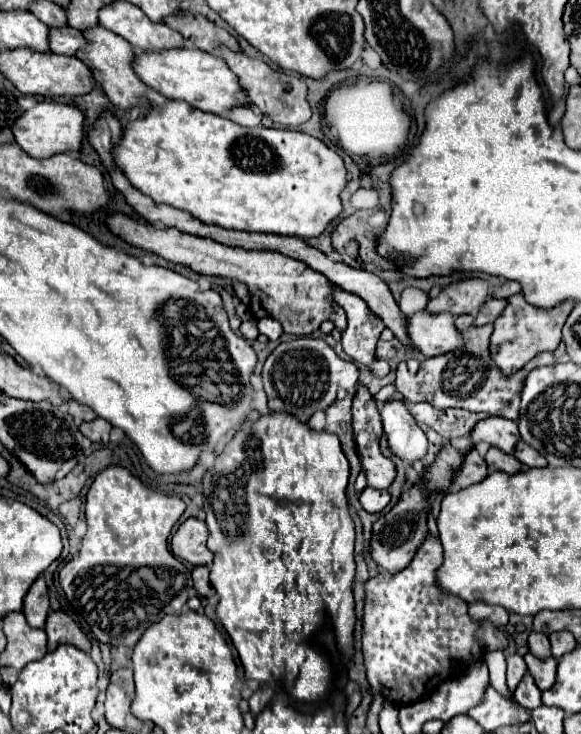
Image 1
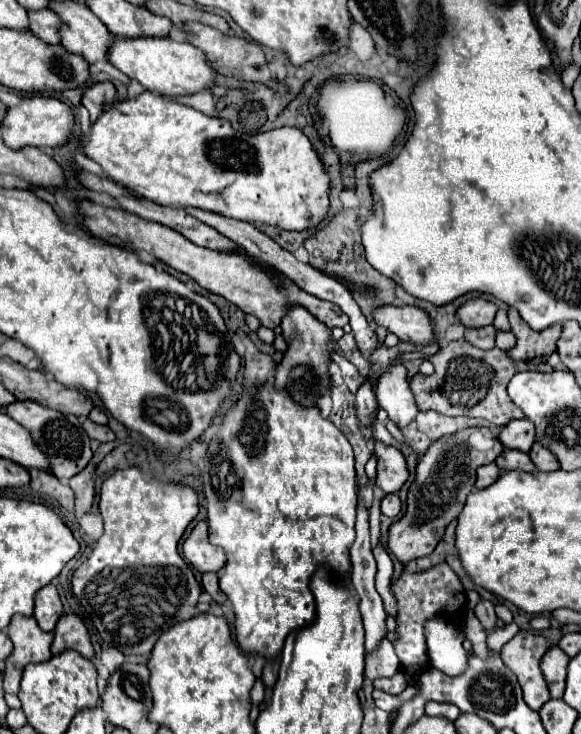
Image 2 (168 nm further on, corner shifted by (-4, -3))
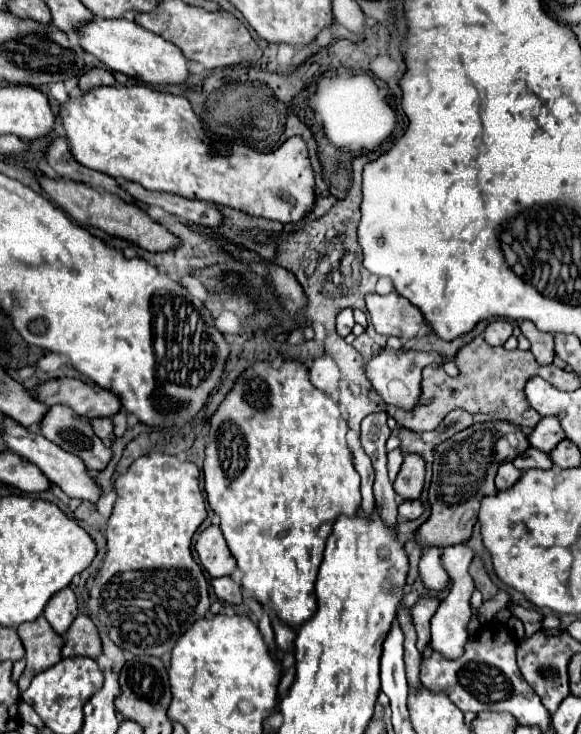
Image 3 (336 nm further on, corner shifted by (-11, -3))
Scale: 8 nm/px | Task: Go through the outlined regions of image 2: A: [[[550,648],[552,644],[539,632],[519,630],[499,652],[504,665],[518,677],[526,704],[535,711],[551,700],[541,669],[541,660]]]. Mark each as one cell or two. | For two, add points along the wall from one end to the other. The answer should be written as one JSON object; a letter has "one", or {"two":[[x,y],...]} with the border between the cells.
{"A":"one"}

